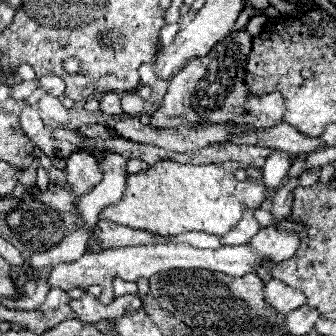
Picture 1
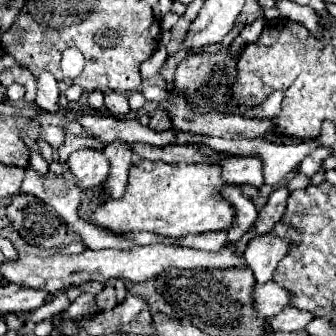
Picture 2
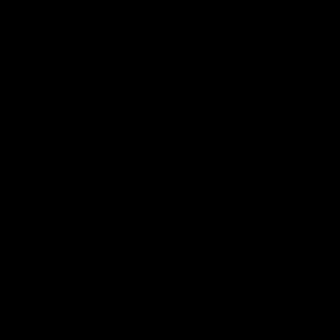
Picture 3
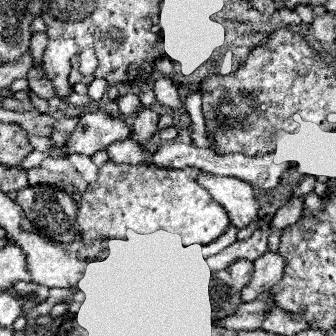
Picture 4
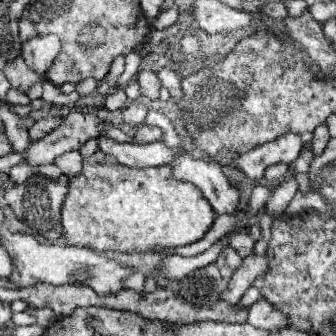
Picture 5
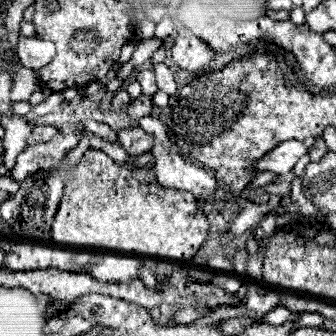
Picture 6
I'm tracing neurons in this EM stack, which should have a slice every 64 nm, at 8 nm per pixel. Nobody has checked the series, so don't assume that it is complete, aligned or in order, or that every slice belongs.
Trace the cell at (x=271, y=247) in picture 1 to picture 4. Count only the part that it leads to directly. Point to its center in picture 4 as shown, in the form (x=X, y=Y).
(x=269, y=271)

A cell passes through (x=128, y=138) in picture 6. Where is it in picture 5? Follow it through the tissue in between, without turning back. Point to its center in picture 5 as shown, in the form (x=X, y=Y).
(x=145, y=134)

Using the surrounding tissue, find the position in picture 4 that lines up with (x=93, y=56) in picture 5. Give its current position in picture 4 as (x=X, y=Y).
(x=108, y=57)

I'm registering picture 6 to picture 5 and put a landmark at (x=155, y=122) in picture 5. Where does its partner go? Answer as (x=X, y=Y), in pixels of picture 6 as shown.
(x=154, y=127)

